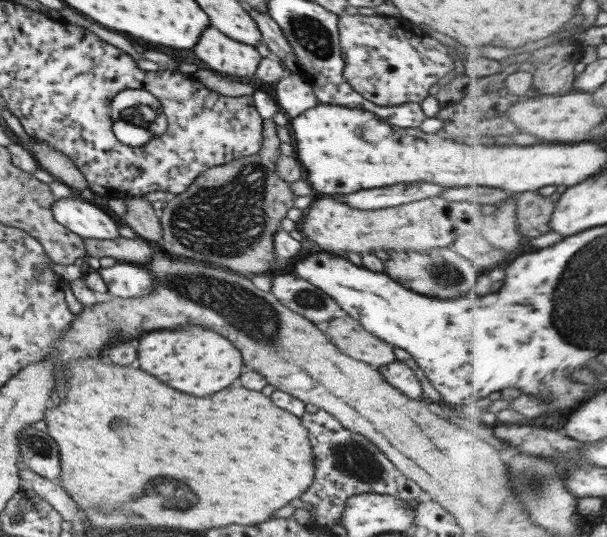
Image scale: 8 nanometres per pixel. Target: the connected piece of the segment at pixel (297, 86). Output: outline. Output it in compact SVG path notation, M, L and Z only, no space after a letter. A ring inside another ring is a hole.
M292 73L276 83L275 101L289 119L302 115L320 103L309 80Z

